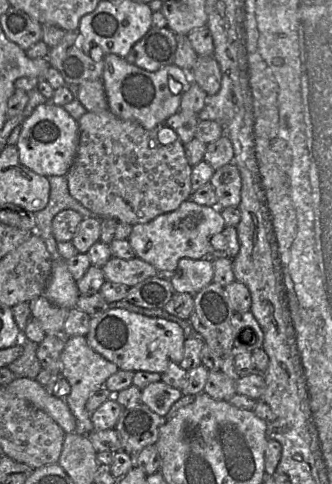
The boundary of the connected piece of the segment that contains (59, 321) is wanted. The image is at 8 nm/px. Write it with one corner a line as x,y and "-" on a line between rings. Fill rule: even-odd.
44,295
29,302
31,318
35,318
46,335
64,335
64,323
70,309
51,303

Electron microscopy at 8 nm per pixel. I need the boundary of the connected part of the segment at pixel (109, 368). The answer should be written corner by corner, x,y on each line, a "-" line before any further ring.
85,336
69,337
60,359
62,363
61,376
66,378
70,384
70,393
65,398
65,401
76,419
76,429
74,433
89,435
94,430
94,427
91,422
91,415
89,415
86,410
86,402
95,392
101,387
104,387
105,381
111,375
115,374
119,368
94,351
89,346

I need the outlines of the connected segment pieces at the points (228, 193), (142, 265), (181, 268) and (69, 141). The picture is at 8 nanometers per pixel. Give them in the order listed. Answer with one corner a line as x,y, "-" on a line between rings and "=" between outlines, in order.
233,162
216,169
210,183
215,187
218,208
239,206
242,180
240,172
=
137,256
129,260
111,257
102,267
102,271
107,281
123,284
129,288
159,274
153,265
=
182,258
169,280
175,292
196,294
213,282
214,266
211,258
=
51,101
38,105
23,122
17,142
19,161
36,174
66,176
74,162
79,144
78,122
62,106

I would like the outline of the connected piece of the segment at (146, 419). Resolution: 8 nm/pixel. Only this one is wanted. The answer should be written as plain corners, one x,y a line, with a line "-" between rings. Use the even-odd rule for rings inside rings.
139,402
122,410
114,429
119,435
123,450
135,456
145,447
156,444
160,428
165,423
165,416
156,414

